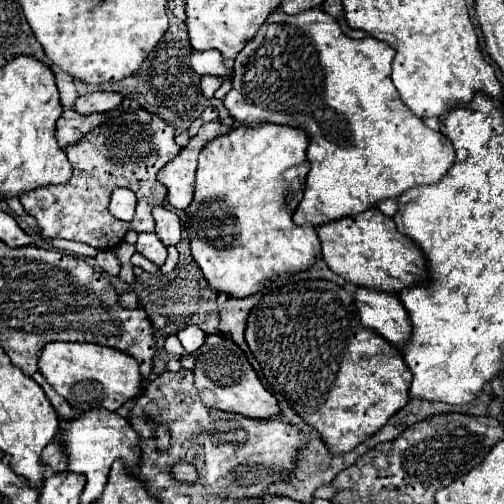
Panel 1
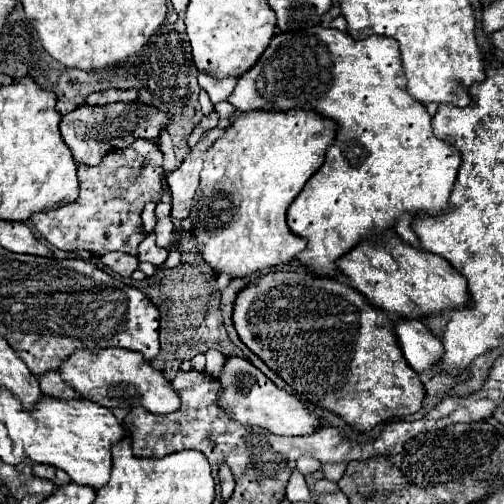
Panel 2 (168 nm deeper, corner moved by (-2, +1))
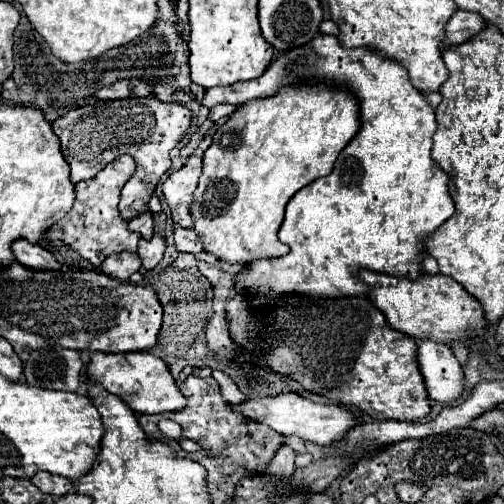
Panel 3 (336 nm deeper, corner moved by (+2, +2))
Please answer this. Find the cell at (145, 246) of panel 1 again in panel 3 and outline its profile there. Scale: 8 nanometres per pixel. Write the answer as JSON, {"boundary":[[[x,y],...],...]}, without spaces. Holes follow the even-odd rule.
{"boundary":[[[154,235],[150,241],[140,239],[140,243],[138,243],[138,257],[142,259],[142,265],[146,269],[156,267],[160,263],[162,255],[164,255],[164,247],[166,247],[166,241],[160,235]]]}

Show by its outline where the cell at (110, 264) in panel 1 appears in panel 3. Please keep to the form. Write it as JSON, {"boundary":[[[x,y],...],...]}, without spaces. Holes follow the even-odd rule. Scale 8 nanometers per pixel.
{"boundary":[[[114,253],[110,257],[104,259],[104,263],[100,265],[100,271],[104,271],[106,275],[120,279],[120,281],[128,281],[132,273],[136,273],[140,269],[140,257],[136,253]]]}

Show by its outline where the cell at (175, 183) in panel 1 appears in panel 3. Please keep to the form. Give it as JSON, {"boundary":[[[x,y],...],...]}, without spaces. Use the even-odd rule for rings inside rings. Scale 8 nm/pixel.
{"boundary":[[[204,135],[198,149],[188,157],[186,165],[182,169],[170,173],[162,185],[164,197],[172,211],[172,221],[180,227],[192,227],[190,201],[192,201],[192,193],[198,185],[198,177],[200,177],[200,169],[202,169],[202,155],[210,147],[210,143],[212,143],[212,137]]]}

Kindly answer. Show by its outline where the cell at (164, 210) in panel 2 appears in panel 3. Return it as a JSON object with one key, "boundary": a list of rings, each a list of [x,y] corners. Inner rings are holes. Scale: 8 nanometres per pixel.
{"boundary":[[[148,211],[148,213],[142,213],[138,217],[134,217],[130,223],[128,223],[130,231],[138,231],[144,239],[150,239],[154,235],[154,215]]]}

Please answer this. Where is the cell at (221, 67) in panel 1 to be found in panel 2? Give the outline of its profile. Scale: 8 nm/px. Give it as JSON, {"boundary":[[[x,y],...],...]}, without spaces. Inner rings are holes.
{"boundary":[[[200,72],[200,74],[198,74],[198,82],[200,82],[200,86],[208,92],[212,104],[216,106],[218,102],[224,102],[224,100],[232,94],[238,78],[222,78],[222,80],[216,80],[216,78],[212,78],[210,74]]]}

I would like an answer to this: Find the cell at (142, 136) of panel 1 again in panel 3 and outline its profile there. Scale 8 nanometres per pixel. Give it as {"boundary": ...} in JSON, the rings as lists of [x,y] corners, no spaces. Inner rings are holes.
{"boundary":[[[120,155],[112,163],[108,163],[96,177],[86,179],[76,183],[76,201],[74,207],[58,221],[54,223],[44,237],[48,241],[62,241],[70,245],[80,257],[90,261],[94,267],[98,267],[104,257],[112,253],[122,253],[122,251],[136,251],[140,233],[134,233],[128,229],[128,221],[120,217],[118,211],[118,201],[120,201],[120,189],[124,183],[130,179],[134,173],[134,161],[130,155]]]}

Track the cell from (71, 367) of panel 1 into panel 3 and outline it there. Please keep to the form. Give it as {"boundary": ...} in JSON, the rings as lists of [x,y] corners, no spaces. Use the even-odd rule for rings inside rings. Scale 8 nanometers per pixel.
{"boundary":[[[146,351],[136,353],[98,353],[90,355],[86,363],[86,377],[94,383],[100,383],[108,393],[120,397],[132,411],[144,415],[158,415],[164,411],[176,411],[186,405],[174,377],[168,371],[168,365]]]}

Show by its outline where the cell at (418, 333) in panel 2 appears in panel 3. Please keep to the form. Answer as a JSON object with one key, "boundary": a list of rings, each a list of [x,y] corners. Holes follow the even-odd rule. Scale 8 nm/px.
{"boundary":[[[420,339],[416,359],[426,383],[426,391],[434,401],[446,403],[460,397],[464,375],[448,345],[432,339]]]}

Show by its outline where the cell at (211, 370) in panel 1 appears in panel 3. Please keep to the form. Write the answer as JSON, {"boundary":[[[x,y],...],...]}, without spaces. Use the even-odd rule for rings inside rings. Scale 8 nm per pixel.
{"boundary":[[[278,393],[272,397],[248,397],[240,403],[240,413],[256,423],[262,423],[270,429],[274,429],[280,435],[296,435],[302,441],[310,441],[314,445],[330,445],[336,441],[336,437],[342,437],[346,429],[352,429],[356,425],[354,415],[338,405],[324,405],[324,403],[312,403],[296,393]]]}

